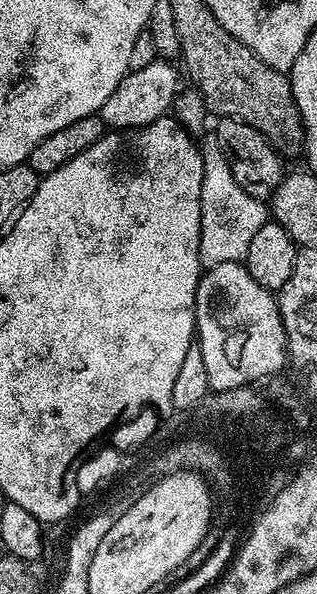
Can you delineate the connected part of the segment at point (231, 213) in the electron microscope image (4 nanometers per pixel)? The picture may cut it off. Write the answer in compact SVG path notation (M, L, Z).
M208 135L200 145L202 155L202 195L200 196L200 264L204 267L243 262L254 234L270 220L265 202L246 195L230 171L230 163L215 136Z

